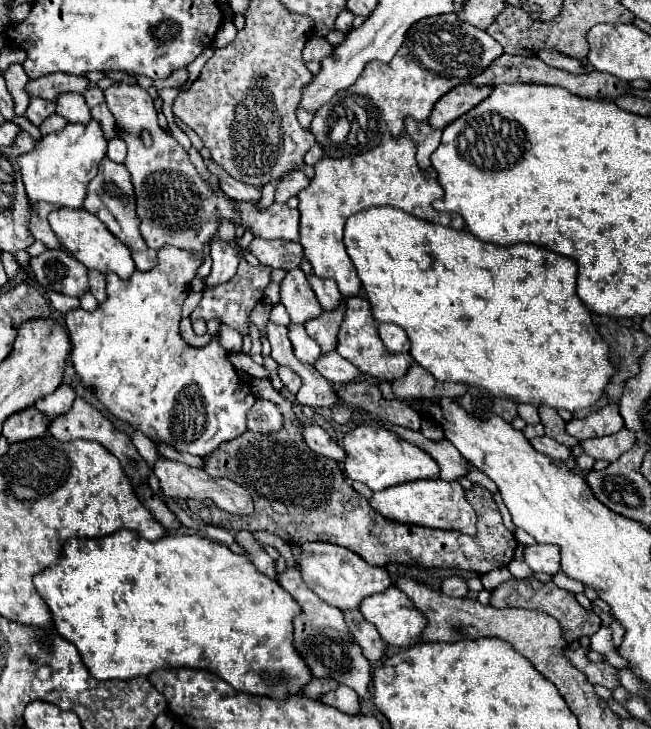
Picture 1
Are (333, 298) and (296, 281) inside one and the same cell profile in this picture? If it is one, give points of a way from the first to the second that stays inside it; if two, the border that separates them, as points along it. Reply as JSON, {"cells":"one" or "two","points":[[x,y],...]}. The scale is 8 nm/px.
{"cells":"two","points":[[307,275],[311,289],[316,294],[316,298],[323,309]]}

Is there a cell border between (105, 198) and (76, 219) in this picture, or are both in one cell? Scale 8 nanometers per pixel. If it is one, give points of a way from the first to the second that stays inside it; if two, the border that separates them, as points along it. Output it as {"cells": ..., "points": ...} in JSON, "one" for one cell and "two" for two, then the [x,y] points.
{"cells":"two","points":[[81,209],[87,210],[90,214],[98,217],[106,225],[106,228],[123,245],[127,246],[132,260],[134,260],[135,270]]}

